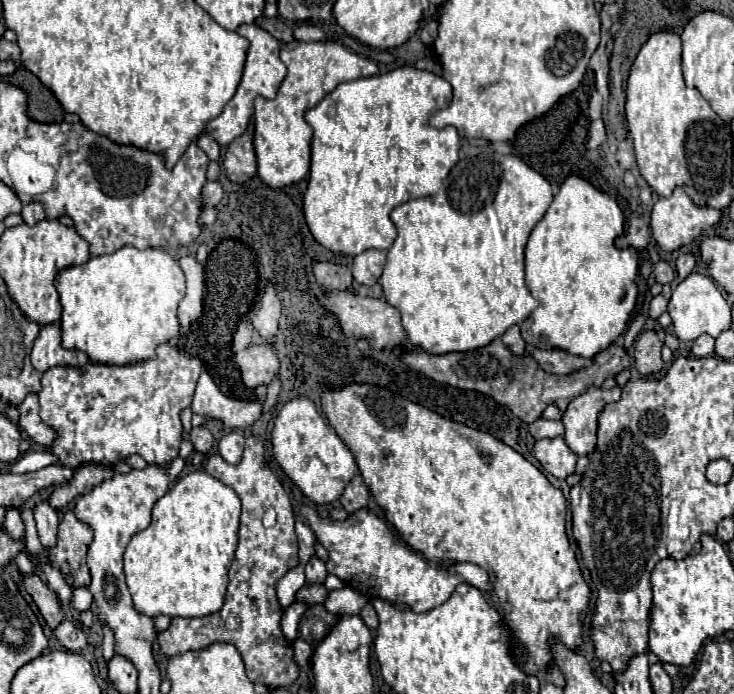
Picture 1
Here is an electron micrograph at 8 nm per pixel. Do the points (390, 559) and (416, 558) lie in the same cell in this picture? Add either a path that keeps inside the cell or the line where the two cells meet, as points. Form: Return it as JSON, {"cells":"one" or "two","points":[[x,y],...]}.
{"cells":"one","points":[[392,562]]}

